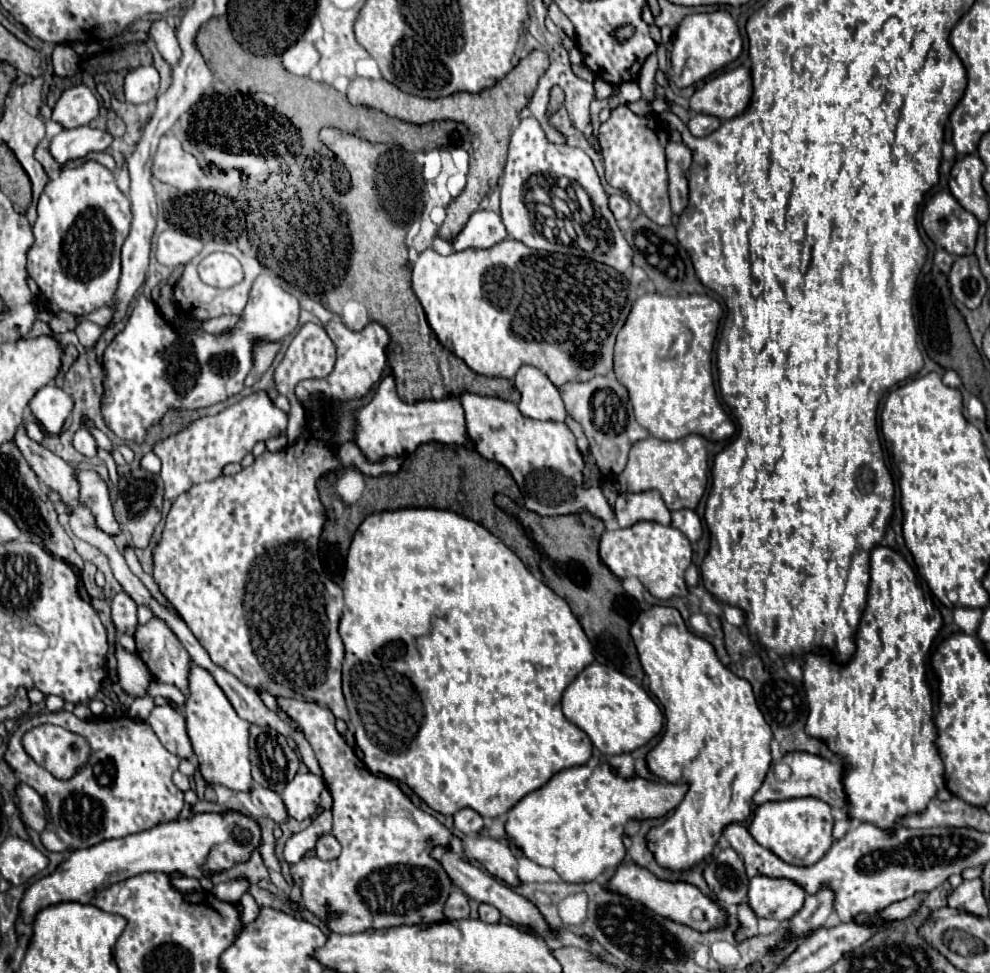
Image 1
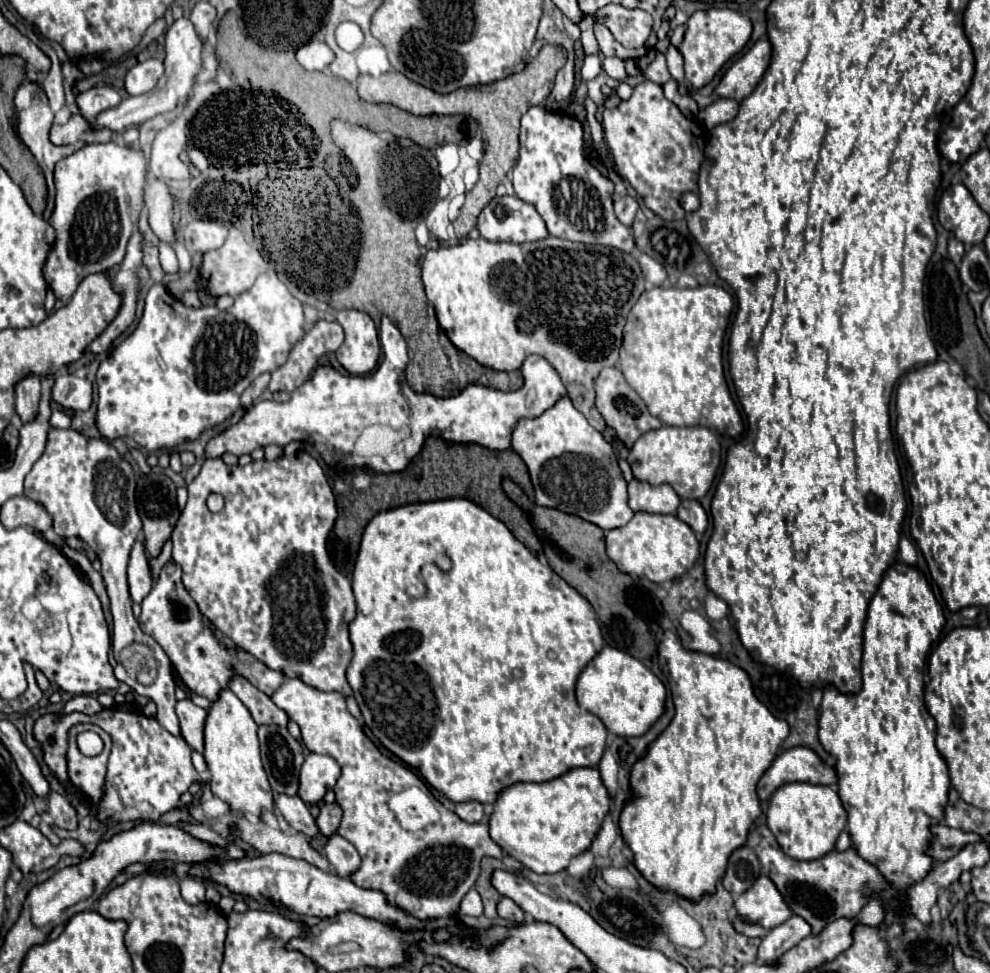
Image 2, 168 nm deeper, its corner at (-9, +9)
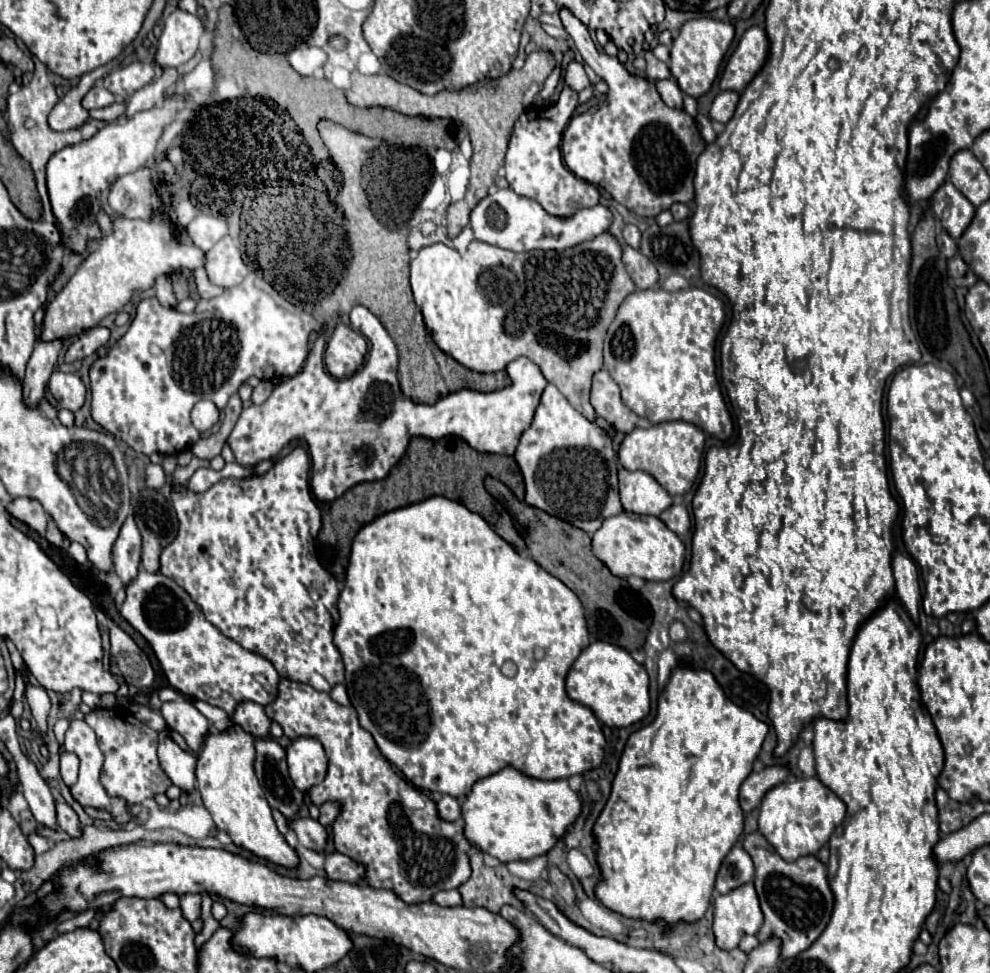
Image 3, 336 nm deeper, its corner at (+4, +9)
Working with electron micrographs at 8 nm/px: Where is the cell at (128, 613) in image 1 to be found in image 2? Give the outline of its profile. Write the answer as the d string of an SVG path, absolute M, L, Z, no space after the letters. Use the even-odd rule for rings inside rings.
M142 540L134 544L134 550L130 554L128 588L130 588L130 598L134 604L140 604L146 598L146 594L150 594L152 590L152 576L150 576L150 566L148 566L148 558L146 558Z

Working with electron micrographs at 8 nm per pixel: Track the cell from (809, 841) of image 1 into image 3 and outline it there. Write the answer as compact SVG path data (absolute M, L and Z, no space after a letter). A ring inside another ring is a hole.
M793 778L771 788L759 808L759 832L787 862L817 854L845 818L843 800L819 778Z

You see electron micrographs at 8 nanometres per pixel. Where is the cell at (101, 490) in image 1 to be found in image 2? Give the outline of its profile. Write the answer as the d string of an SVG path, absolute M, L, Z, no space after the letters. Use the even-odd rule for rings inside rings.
M48 430L48 442L44 454L34 464L32 472L26 476L24 484L24 496L32 498L34 502L42 504L46 512L54 520L54 532L62 538L82 538L96 553L98 560L102 562L102 576L108 588L112 616L114 616L114 630L112 630L112 648L114 652L120 652L128 644L146 644L154 652L154 658L158 662L158 676L150 686L140 684L136 678L128 676L128 686L136 690L140 696L148 696L158 706L158 722L170 734L180 736L178 730L178 718L174 714L174 676L172 666L162 648L144 634L132 616L132 602L128 594L126 584L126 566L130 558L130 550L142 532L142 520L134 506L134 474L128 462L106 442L96 438L86 438L84 434L76 430ZM102 510L120 510L120 514L112 514L110 518Z

